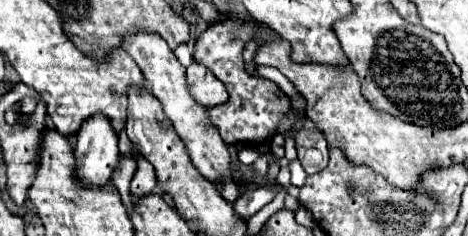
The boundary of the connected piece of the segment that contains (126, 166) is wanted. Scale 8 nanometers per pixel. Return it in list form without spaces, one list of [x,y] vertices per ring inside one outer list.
[[[121,155],[121,157],[119,157],[119,163],[117,163],[117,167],[115,167],[115,173],[113,173],[113,181],[111,181],[111,183],[117,187],[128,214],[129,211],[133,209],[133,205],[135,205],[134,197],[129,190],[131,179],[133,179],[135,171],[137,171],[137,163],[135,163],[133,159],[129,161],[127,157]]]

